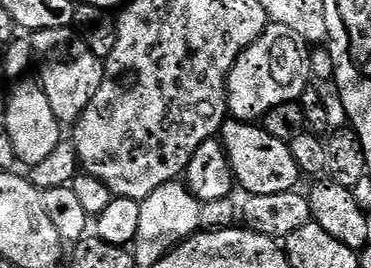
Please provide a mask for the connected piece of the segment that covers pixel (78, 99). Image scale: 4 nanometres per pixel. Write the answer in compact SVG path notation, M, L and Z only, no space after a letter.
M74 27L37 30L30 33L29 39L37 72L39 68L37 79L45 90L45 98L49 98L49 106L53 106L53 114L57 114L60 125L74 125L85 114L97 90L101 90L105 79L104 61L89 50Z

